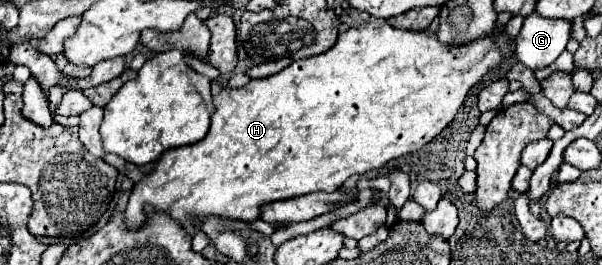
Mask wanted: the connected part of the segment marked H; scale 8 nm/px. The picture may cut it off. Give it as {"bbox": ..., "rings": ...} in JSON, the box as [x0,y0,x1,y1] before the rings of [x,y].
{"bbox":[124,17,502,231],"rings":[[[370,17],[370,21],[366,21],[366,25],[360,27],[352,27],[346,33],[340,33],[336,45],[332,49],[328,49],[322,55],[314,55],[310,59],[302,59],[302,61],[294,61],[292,65],[288,65],[286,69],[282,69],[280,73],[266,77],[266,79],[252,79],[246,87],[240,89],[230,89],[224,87],[216,97],[214,97],[214,115],[212,115],[212,125],[210,131],[206,133],[206,137],[202,141],[198,141],[196,145],[186,145],[186,147],[178,147],[178,149],[170,149],[166,153],[162,153],[158,157],[158,161],[154,163],[154,169],[146,173],[146,177],[142,177],[138,183],[134,183],[132,191],[130,191],[130,199],[128,205],[124,209],[124,225],[134,231],[134,229],[142,229],[148,221],[146,215],[146,207],[154,207],[156,211],[162,211],[166,215],[170,215],[174,221],[178,221],[186,231],[198,231],[204,223],[204,219],[208,217],[222,217],[222,219],[240,219],[244,223],[252,223],[256,219],[260,219],[262,215],[262,207],[274,201],[282,201],[282,199],[292,199],[298,195],[308,195],[308,193],[316,193],[316,191],[324,191],[324,193],[332,193],[336,191],[350,175],[354,173],[368,173],[374,169],[382,169],[386,167],[390,161],[406,155],[406,153],[414,153],[418,149],[422,149],[428,141],[432,141],[456,115],[458,107],[464,103],[468,91],[492,69],[502,61],[502,55],[498,53],[498,49],[492,45],[492,37],[498,35],[498,29],[494,29],[494,33],[486,39],[474,41],[470,43],[470,47],[448,47],[444,43],[440,43],[436,39],[436,35],[428,35],[426,31],[422,33],[410,33],[410,31],[402,31],[402,29],[394,29],[388,25],[386,19],[376,19]]]}

